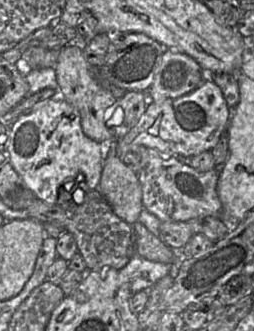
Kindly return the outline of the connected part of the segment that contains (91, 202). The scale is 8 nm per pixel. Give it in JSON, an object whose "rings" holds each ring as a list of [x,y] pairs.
{"rings":[[[64,184],[59,189],[56,204],[49,205],[35,198],[27,208],[29,217],[42,223],[60,225],[71,233],[77,243],[78,251],[83,256],[89,270],[103,268],[120,270],[135,253],[135,233],[133,226],[119,218],[99,190],[90,190],[83,203],[77,204],[71,195],[64,191]]]}

